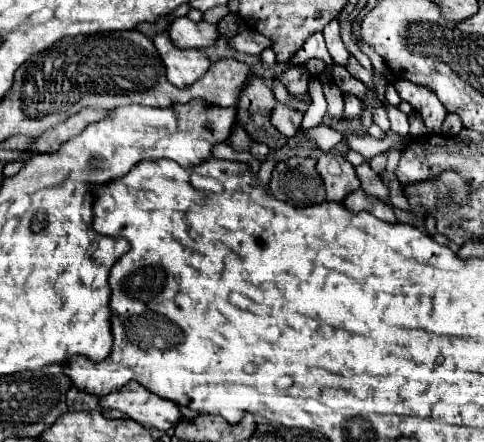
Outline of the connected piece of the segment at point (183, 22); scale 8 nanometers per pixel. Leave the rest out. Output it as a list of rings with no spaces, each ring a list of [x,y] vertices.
[[[176,17],[168,27],[170,41],[180,49],[202,49],[216,41],[216,25],[206,21],[192,21],[190,17]]]

